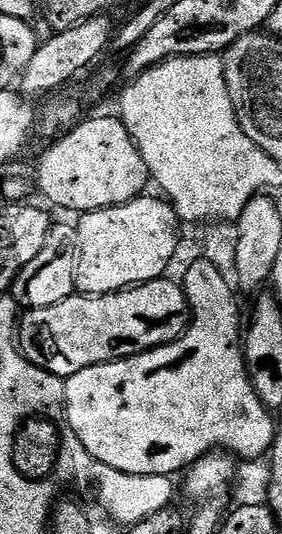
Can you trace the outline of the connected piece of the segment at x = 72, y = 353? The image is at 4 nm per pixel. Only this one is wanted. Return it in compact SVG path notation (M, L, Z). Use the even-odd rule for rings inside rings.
M164 277L108 295L76 293L57 305L24 310L17 324L17 347L33 365L65 381L73 373L81 373L83 367L128 359L177 341L190 322L182 286ZM55 359L63 363L55 363Z

